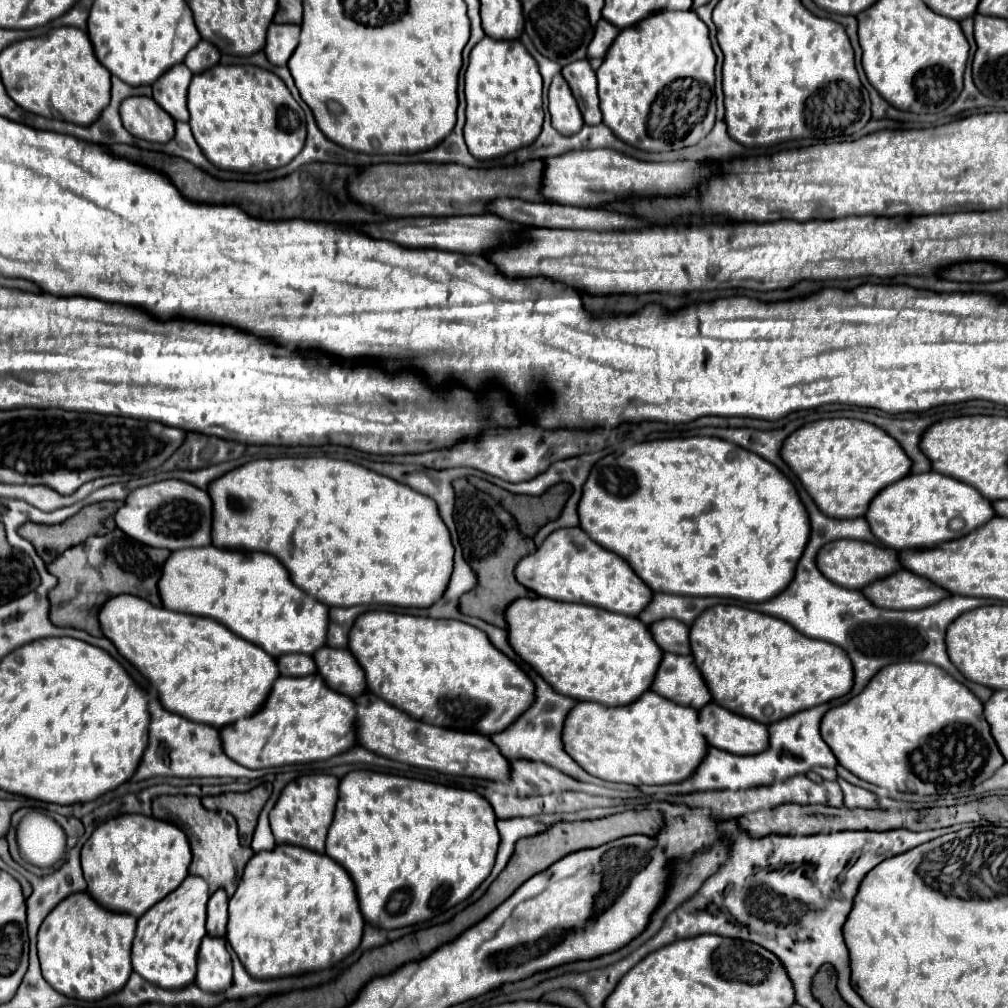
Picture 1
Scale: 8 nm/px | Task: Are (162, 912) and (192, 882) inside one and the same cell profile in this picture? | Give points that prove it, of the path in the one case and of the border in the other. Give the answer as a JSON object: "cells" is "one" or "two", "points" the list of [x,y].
{"cells":"one","points":[[192,893]]}

